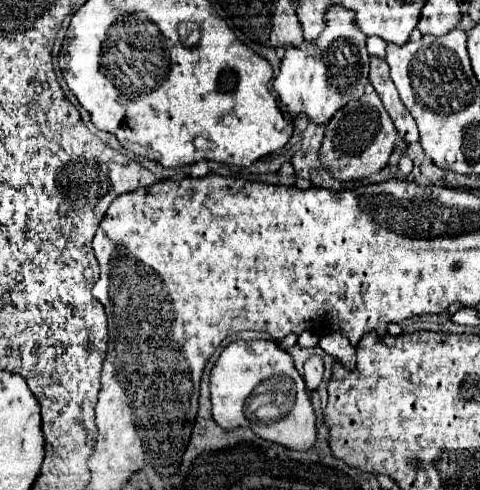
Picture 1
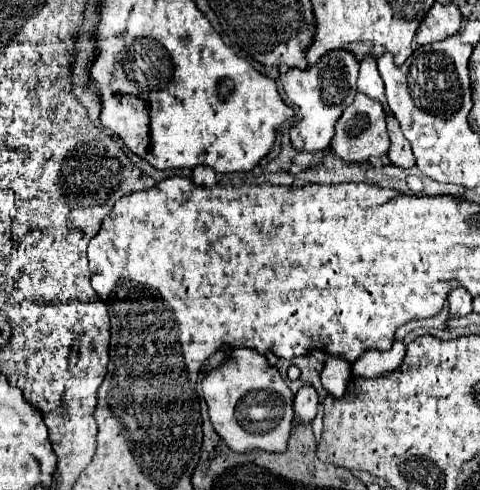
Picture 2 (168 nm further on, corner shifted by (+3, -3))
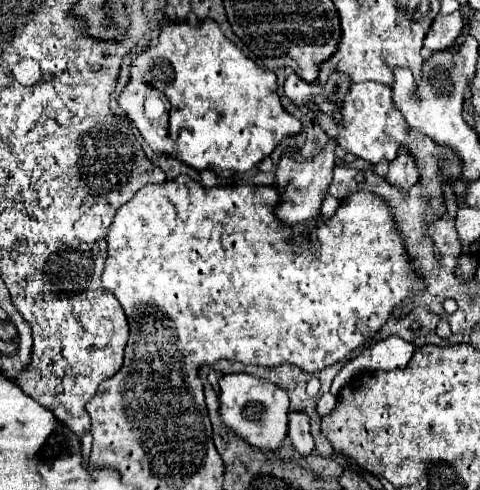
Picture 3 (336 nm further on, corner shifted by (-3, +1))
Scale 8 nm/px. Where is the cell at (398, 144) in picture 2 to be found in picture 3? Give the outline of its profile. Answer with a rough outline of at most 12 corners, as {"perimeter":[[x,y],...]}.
{"perimeter":[[400,149],[386,181],[408,193],[418,181],[414,159]]}

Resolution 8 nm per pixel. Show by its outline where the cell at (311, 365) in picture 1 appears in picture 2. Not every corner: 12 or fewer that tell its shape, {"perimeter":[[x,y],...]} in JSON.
{"perimeter":[[302,385],[294,397],[294,411],[310,423],[318,409],[318,393]]}

